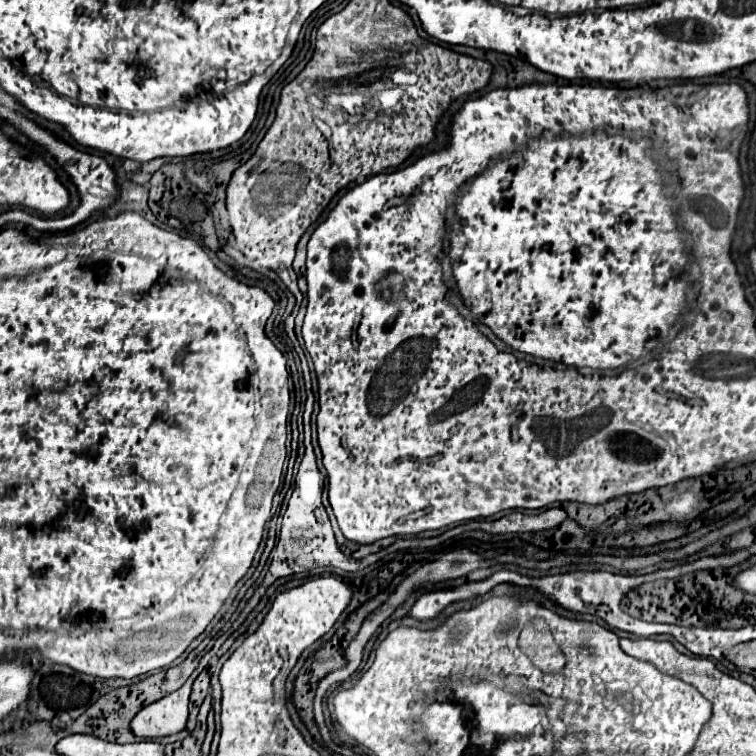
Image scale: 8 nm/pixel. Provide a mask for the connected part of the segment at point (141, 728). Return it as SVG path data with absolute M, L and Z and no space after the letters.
M191 676L179 690L163 696L161 700L157 700L155 704L149 704L145 706L129 724L131 732L139 738L159 738L159 736L171 736L171 734L177 734L185 728L187 724L187 716L189 716L189 710L187 710L187 704L189 704L189 694L191 694L191 684L193 684L193 678Z

